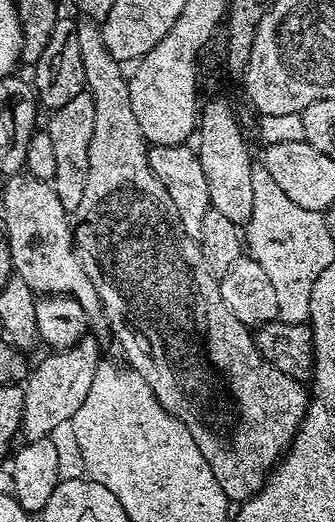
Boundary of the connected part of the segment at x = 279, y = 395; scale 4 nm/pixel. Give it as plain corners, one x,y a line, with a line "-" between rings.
83,20
80,23
79,27
77,25
74,27
73,32
77,36
77,44
81,44
81,60
85,60
87,90
92,100
95,101
95,119
93,120
93,140
89,144
89,180
85,180
85,193
81,196
81,204
77,204
77,208
73,211
71,236
75,239
75,255
81,260
85,272
97,288
102,311
105,314
107,312
111,328
123,348
124,356
127,357
126,365
136,370
141,380
149,384
149,388
157,396
159,403
174,418
179,418
185,424
185,428
189,428
193,440
197,440
197,448
201,448
201,456
205,456
205,460
213,468
213,476
217,476
217,484
221,484
221,488
232,503
242,504
258,492
260,486
266,482
269,471
291,447
291,441
295,438
295,433
307,414
308,387
302,382
285,376
285,372
277,372
273,364
266,362
255,346
252,331
245,324
241,324
241,320
237,320
237,316
229,312
225,300
221,300
219,278
203,259
202,245
187,235
181,224
181,216
177,216
177,207
174,206
173,199
169,197
169,192
165,192
165,184
161,184
153,168
149,168
147,159
149,146
143,141
141,124
137,124
137,116
133,116
133,104
129,104
129,88
127,87
129,78
124,67
105,46
102,29
90,20

